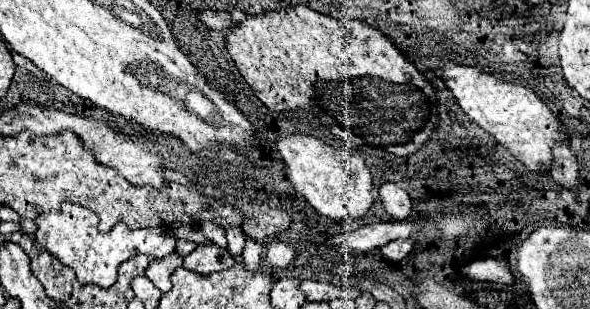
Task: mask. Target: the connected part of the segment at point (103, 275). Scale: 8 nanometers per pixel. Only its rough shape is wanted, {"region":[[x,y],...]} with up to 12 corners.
{"region":[[64,201],[36,215],[36,243],[82,285],[110,287],[122,261],[164,257],[164,229],[114,225]]}

